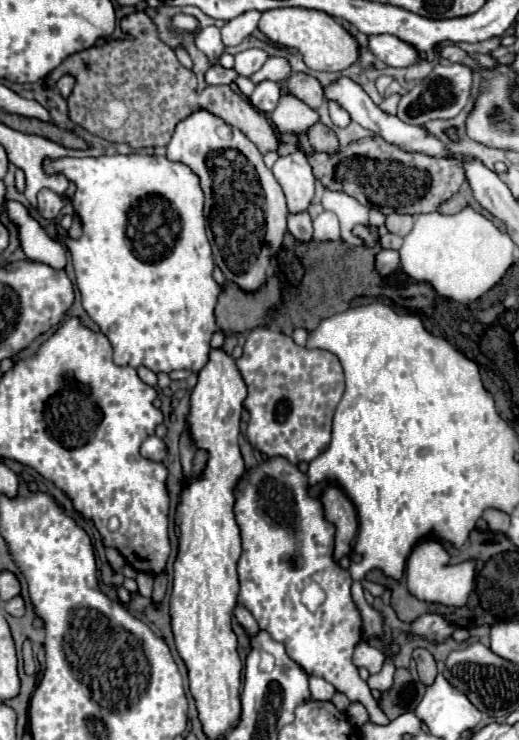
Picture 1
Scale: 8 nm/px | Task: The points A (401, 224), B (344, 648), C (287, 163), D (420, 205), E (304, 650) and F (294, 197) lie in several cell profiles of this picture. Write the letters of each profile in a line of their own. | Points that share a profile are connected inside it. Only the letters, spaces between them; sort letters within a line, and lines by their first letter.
A
B E
C F
D

